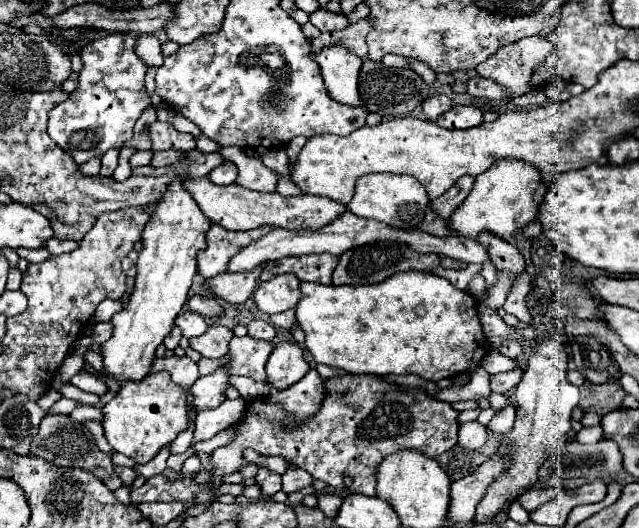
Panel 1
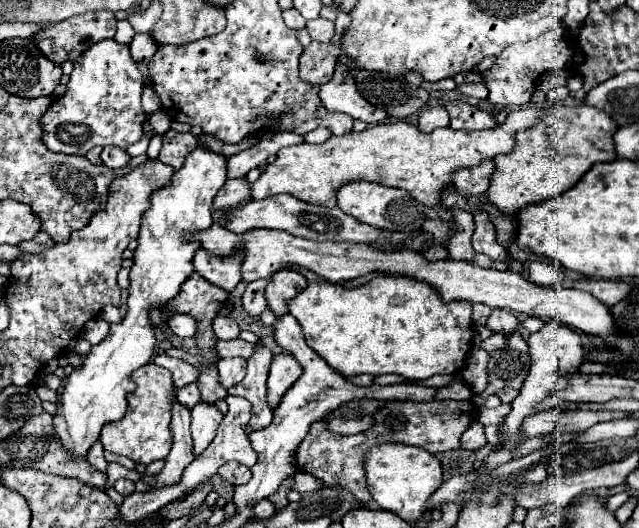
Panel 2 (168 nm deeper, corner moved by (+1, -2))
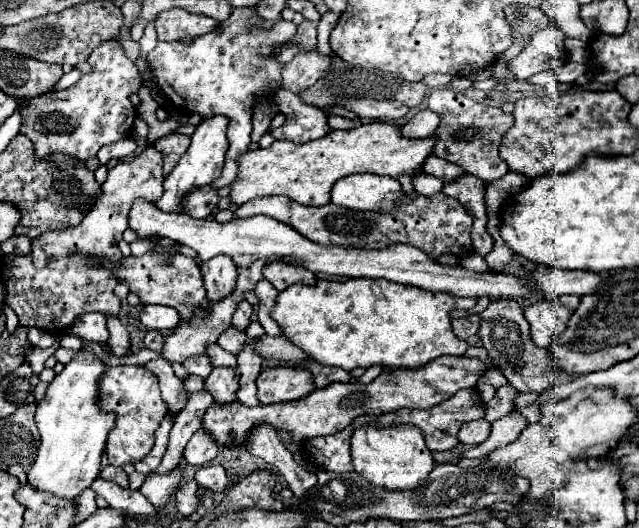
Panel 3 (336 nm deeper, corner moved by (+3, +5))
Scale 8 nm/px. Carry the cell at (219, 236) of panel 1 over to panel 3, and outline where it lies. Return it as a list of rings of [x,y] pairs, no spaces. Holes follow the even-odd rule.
[[[215,256],[201,264],[203,282],[207,290],[207,298],[211,302],[219,302],[227,296],[231,296],[237,280],[237,266],[227,256]]]

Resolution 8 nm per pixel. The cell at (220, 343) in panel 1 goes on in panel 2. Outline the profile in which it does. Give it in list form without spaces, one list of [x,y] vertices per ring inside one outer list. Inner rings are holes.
[[[217,339],[217,343],[215,343],[215,351],[219,357],[245,357],[245,359],[249,359],[253,349],[255,349],[253,343],[247,343],[243,339],[231,339],[231,341]]]

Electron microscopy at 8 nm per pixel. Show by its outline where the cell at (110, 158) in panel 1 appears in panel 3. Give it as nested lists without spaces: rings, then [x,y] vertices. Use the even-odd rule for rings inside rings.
[[[123,138],[119,142],[113,142],[113,144],[107,144],[103,146],[99,152],[97,152],[97,158],[99,158],[99,164],[107,164],[109,160],[123,160],[123,158],[129,158],[133,156],[137,144],[133,138]]]

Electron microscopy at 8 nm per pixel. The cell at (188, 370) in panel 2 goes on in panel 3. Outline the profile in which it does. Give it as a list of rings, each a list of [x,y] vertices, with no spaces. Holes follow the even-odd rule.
[[[201,354],[201,356],[191,356],[189,360],[183,362],[183,366],[187,368],[189,374],[195,374],[195,376],[201,376],[201,378],[207,378],[213,370],[211,362],[209,362],[209,356]]]

